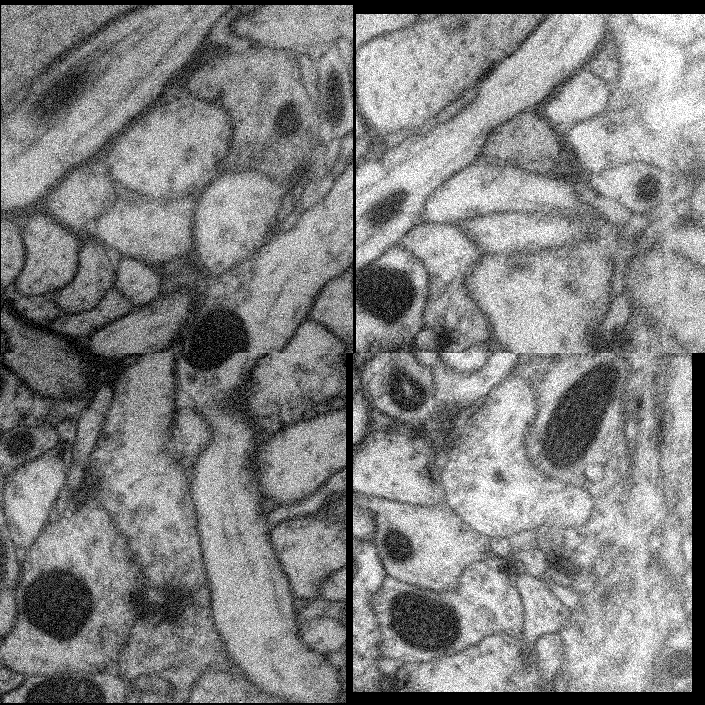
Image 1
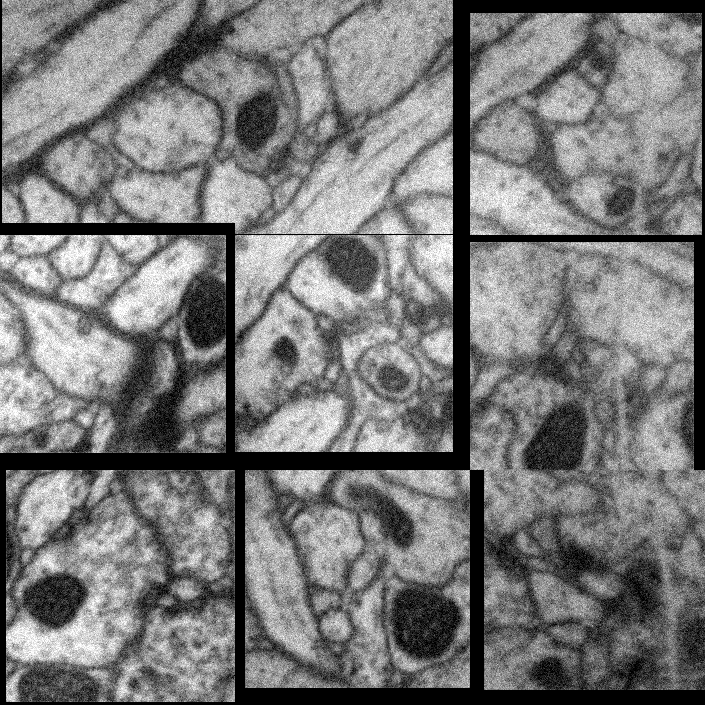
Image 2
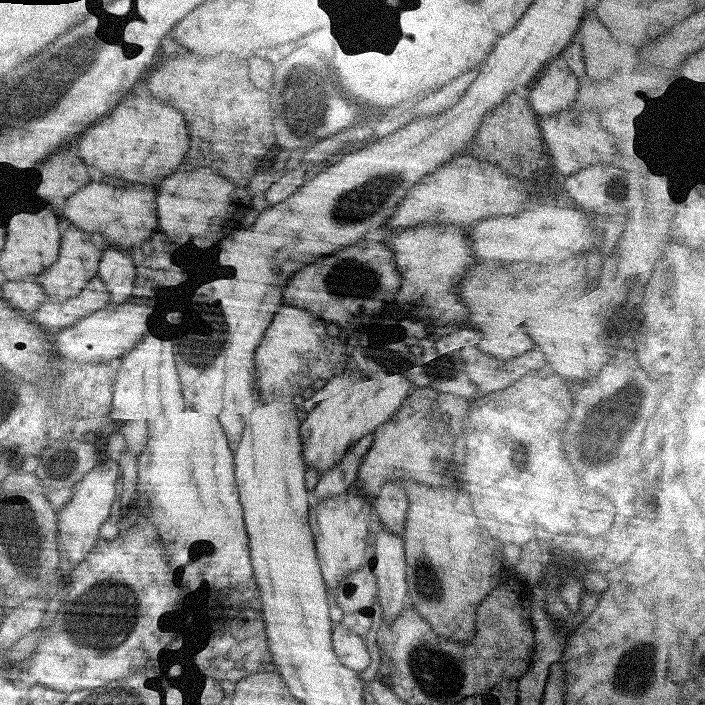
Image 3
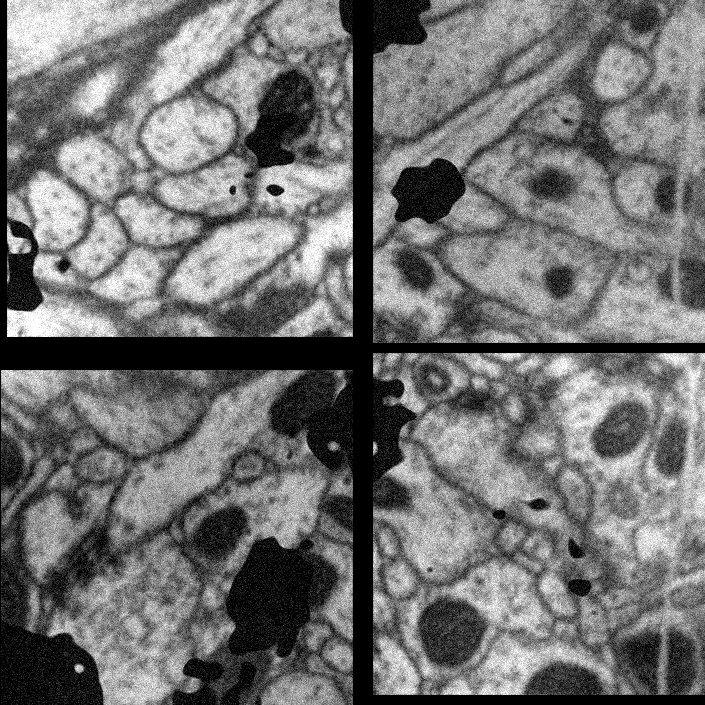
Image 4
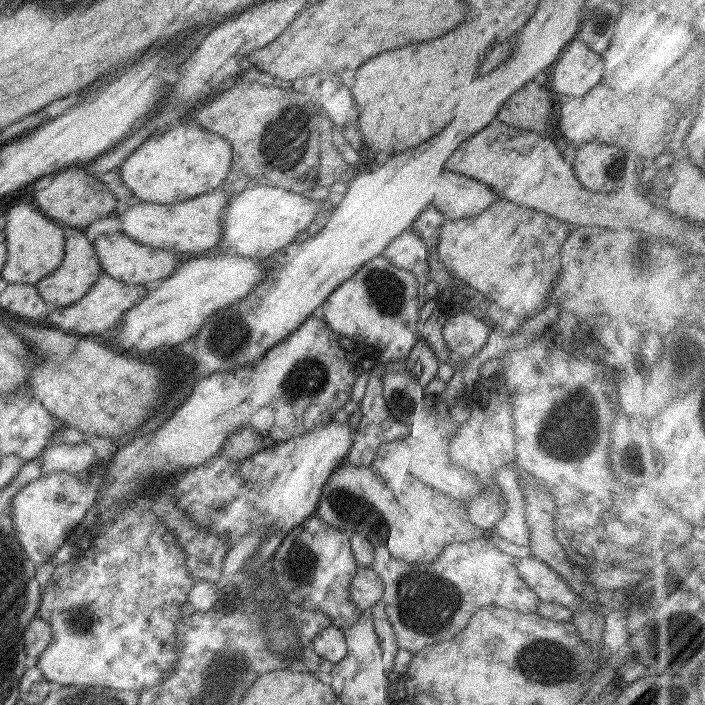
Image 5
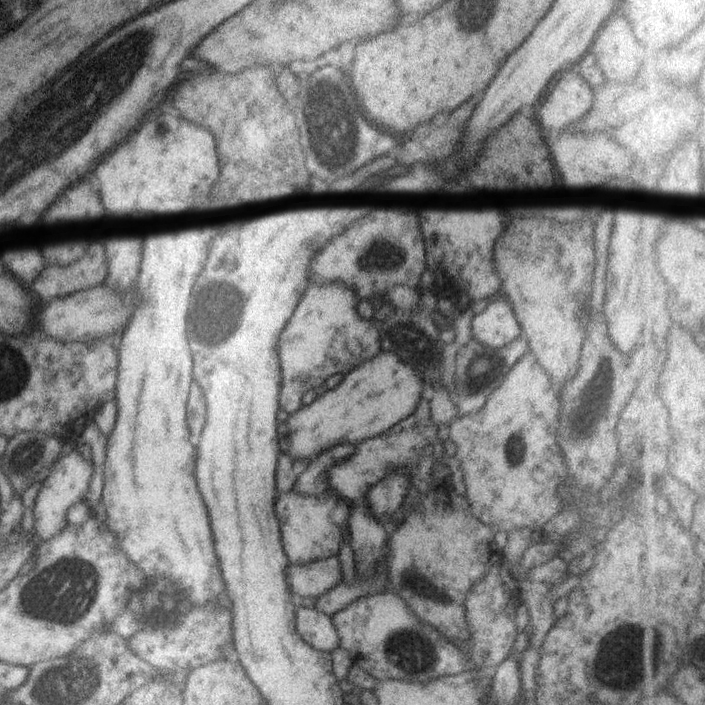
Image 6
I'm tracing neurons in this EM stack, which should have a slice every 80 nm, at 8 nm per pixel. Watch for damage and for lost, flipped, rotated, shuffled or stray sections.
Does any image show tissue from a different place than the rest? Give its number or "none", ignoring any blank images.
none

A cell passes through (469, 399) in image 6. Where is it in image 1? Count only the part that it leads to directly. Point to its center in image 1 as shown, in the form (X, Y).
(448, 389)

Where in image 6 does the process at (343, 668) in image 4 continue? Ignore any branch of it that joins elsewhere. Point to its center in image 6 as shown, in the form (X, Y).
(319, 629)

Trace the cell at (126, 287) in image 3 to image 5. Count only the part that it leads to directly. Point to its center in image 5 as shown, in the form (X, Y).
(126, 260)

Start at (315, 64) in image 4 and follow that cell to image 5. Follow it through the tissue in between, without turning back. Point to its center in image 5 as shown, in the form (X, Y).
(335, 99)

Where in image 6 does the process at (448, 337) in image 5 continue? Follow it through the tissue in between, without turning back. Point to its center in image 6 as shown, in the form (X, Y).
(497, 326)

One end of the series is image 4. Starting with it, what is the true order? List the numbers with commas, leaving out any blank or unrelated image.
4, 5, 2, 1, 3, 6

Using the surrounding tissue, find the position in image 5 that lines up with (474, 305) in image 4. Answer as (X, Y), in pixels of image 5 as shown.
(445, 290)

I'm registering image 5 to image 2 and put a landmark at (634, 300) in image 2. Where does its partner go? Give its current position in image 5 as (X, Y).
(631, 267)

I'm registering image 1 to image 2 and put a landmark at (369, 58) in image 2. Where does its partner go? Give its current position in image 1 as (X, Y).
(394, 89)

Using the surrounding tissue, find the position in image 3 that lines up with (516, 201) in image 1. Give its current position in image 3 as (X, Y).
(502, 203)

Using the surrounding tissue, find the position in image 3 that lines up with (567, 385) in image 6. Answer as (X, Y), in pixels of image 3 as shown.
(586, 398)

